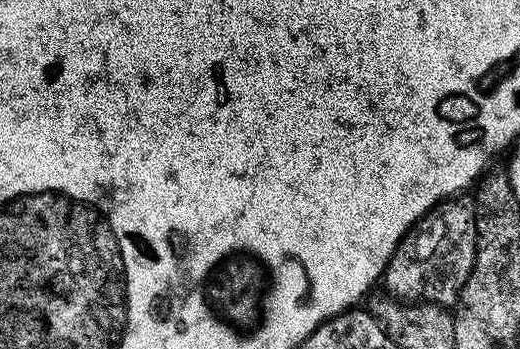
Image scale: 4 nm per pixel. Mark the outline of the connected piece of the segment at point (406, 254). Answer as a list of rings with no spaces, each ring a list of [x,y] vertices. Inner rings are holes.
[[[472,199],[442,200],[418,220],[391,254],[383,277],[384,291],[394,300],[456,305],[473,269],[477,249],[477,210]]]

